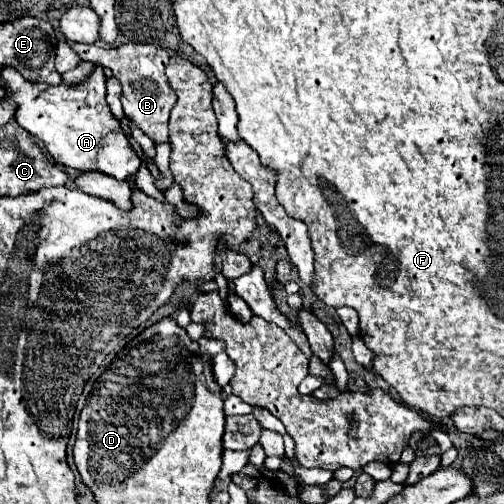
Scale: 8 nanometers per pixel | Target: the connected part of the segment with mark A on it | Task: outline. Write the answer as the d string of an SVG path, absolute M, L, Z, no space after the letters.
M97 66L89 80L79 86L49 86L49 84L33 84L17 74L17 70L3 70L5 82L5 98L11 98L19 104L15 112L15 120L31 134L43 140L49 154L55 162L79 170L79 172L103 172L117 180L125 180L133 176L139 168L139 158L129 146L119 120L111 114L111 108L105 100L105 74L103 68Z

